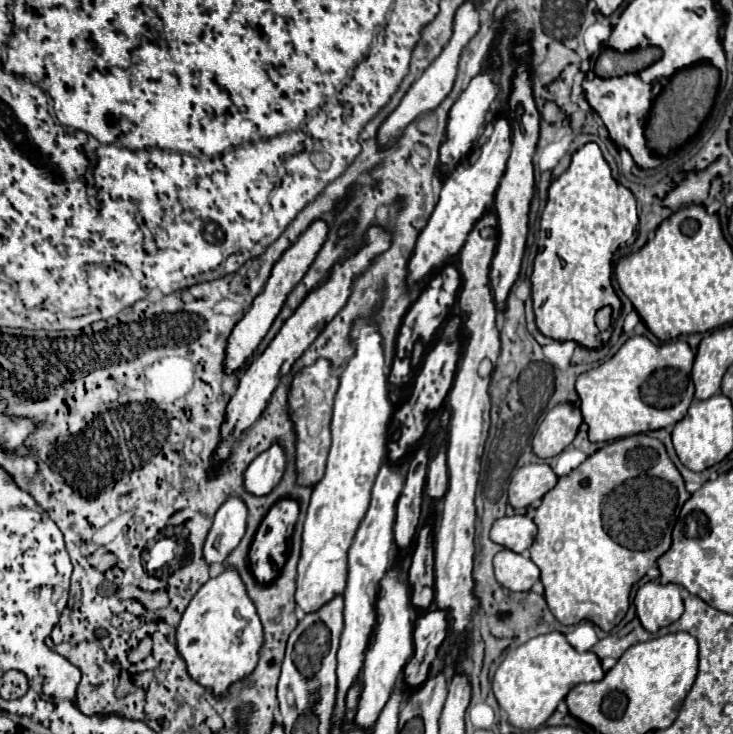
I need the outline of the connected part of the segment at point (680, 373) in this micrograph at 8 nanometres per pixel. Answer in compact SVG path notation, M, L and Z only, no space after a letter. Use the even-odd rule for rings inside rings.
M636 335L608 363L580 375L576 391L590 441L604 443L676 425L686 415L694 397L694 383L690 379L692 363L694 353L685 340L654 345L650 339Z

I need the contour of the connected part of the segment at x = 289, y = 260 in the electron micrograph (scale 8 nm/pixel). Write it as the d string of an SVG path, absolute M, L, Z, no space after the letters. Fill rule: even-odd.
M316 219L300 237L298 241L288 247L282 257L276 261L276 265L272 267L272 273L262 289L262 293L252 301L252 309L248 309L244 313L244 317L234 325L232 333L230 333L230 339L228 339L228 345L226 345L226 359L224 359L224 373L226 375L234 375L238 373L246 363L248 359L256 353L260 341L264 339L264 335L268 333L270 325L274 323L274 319L278 317L288 293L300 283L300 279L306 275L308 267L312 265L312 261L316 259L318 251L322 249L324 241L326 241L326 235L328 235L328 223L322 221L322 219Z

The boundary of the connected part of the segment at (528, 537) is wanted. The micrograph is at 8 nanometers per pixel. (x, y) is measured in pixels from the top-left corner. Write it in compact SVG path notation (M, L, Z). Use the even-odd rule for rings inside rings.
M526 515L502 517L492 525L490 539L514 553L524 553L536 535L536 525Z

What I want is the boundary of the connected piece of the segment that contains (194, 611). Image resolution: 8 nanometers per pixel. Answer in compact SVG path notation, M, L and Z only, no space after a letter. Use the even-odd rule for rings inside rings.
M226 567L224 573L206 581L186 607L176 633L178 653L186 661L188 675L210 689L214 697L224 697L228 687L246 679L258 665L264 645L264 631L254 603L240 583L240 575Z

